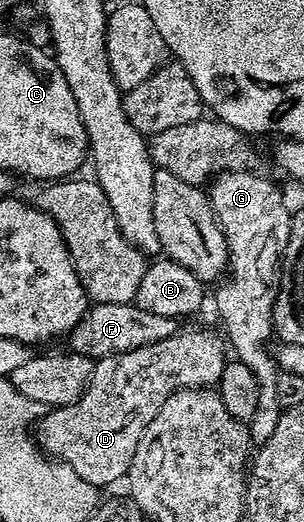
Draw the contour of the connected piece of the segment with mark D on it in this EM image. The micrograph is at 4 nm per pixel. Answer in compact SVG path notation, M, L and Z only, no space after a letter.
M204 327L177 329L162 341L95 360L82 397L40 416L34 428L40 450L70 465L82 481L90 481L97 489L119 479L121 482L131 469L138 441L166 399L180 388L215 388L219 384L226 362L226 343L217 335Z

